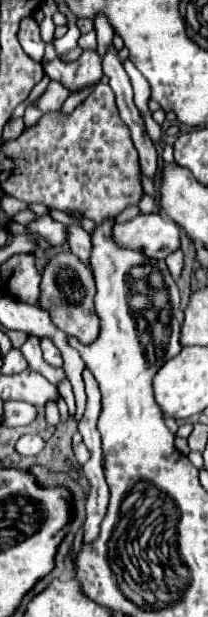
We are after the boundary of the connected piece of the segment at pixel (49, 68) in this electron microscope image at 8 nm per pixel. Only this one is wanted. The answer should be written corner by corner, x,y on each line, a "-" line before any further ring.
85,49
81,57
73,63
61,63
59,59
43,63
43,71
51,77
67,85
69,91
77,91
89,85
99,83
103,77
101,71
101,55
95,49

